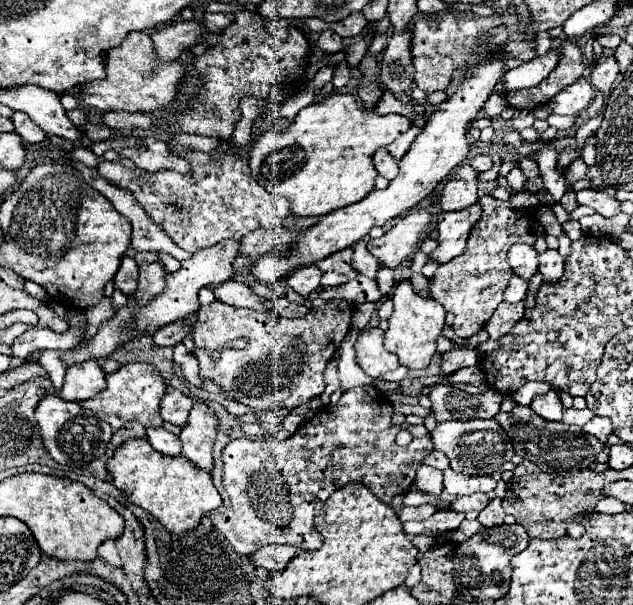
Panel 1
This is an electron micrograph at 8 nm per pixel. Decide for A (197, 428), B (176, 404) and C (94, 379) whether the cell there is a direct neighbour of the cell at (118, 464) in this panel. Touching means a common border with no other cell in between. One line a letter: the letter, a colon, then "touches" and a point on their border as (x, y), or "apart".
A: touches (193, 463)
B: apart
C: apart

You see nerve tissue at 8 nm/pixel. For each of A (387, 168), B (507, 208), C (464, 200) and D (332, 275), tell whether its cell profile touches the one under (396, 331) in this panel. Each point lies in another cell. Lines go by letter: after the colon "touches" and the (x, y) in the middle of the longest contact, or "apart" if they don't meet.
A: apart
B: touches (438, 302)
C: apart
D: apart

